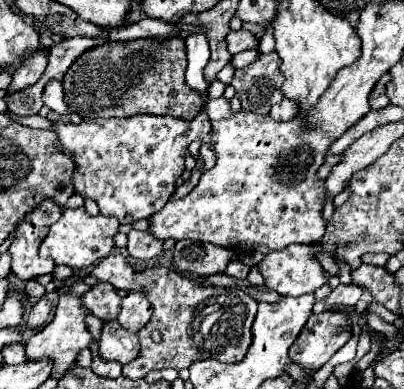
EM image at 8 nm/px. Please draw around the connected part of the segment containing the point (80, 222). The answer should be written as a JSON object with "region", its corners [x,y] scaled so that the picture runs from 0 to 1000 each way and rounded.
{"region":[[[208,532],[158,537],[153,558],[129,578],[124,599],[114,604],[109,625],[99,630],[99,656],[129,661],[134,676],[168,681],[178,692],[223,686],[223,681],[243,676],[248,666],[257,666],[262,656],[277,650],[282,604],[292,599],[292,584],[297,584],[297,573],[287,568],[287,558],[257,558],[257,553],[228,558],[208,542]]]}

